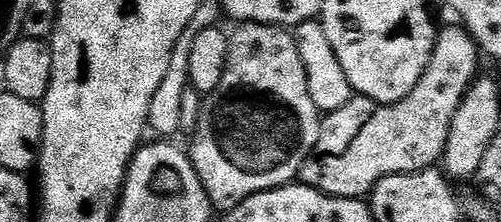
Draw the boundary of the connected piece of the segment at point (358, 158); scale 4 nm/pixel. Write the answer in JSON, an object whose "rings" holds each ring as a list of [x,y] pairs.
{"rings":[[[458,25],[455,26],[438,31],[435,50],[431,54],[429,64],[421,80],[417,80],[413,92],[409,92],[409,96],[405,96],[399,102],[386,104],[355,96],[349,104],[345,104],[345,108],[337,108],[337,112],[322,119],[317,144],[303,167],[299,169],[302,185],[311,186],[322,194],[331,194],[334,198],[363,200],[383,178],[394,174],[417,174],[420,170],[432,169],[442,159],[445,144],[449,140],[449,128],[453,124],[453,116],[457,116],[457,108],[465,100],[469,88],[480,73],[479,47],[466,30]]]}

